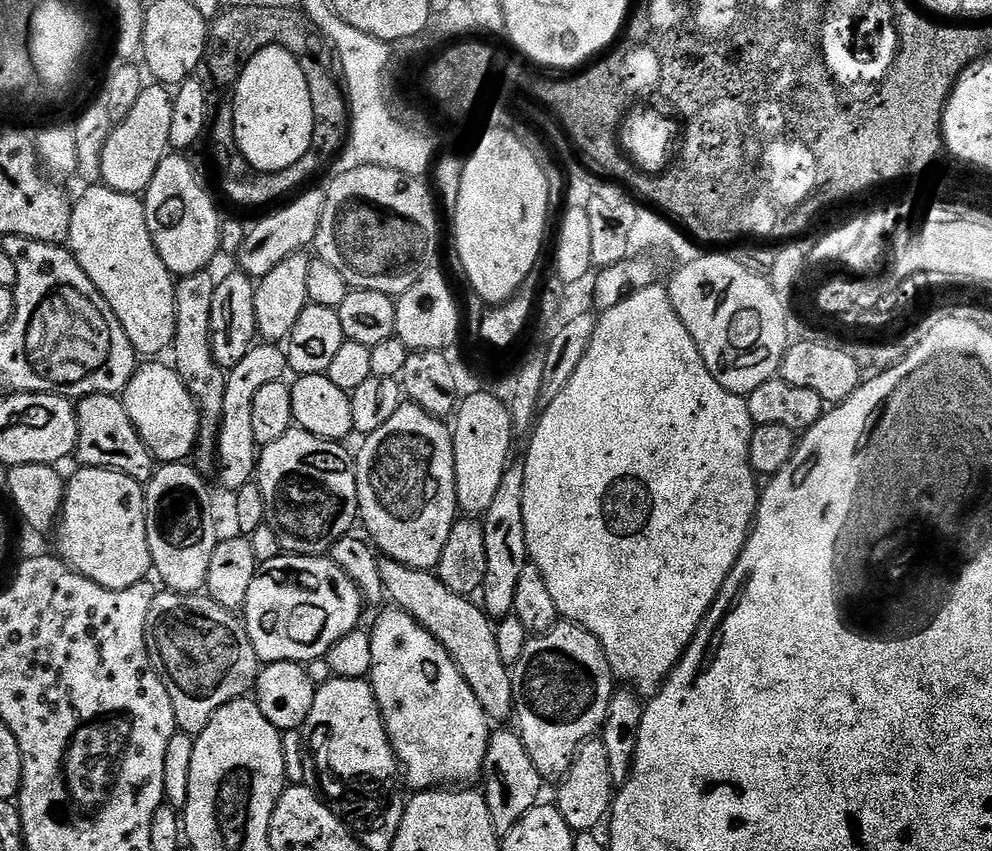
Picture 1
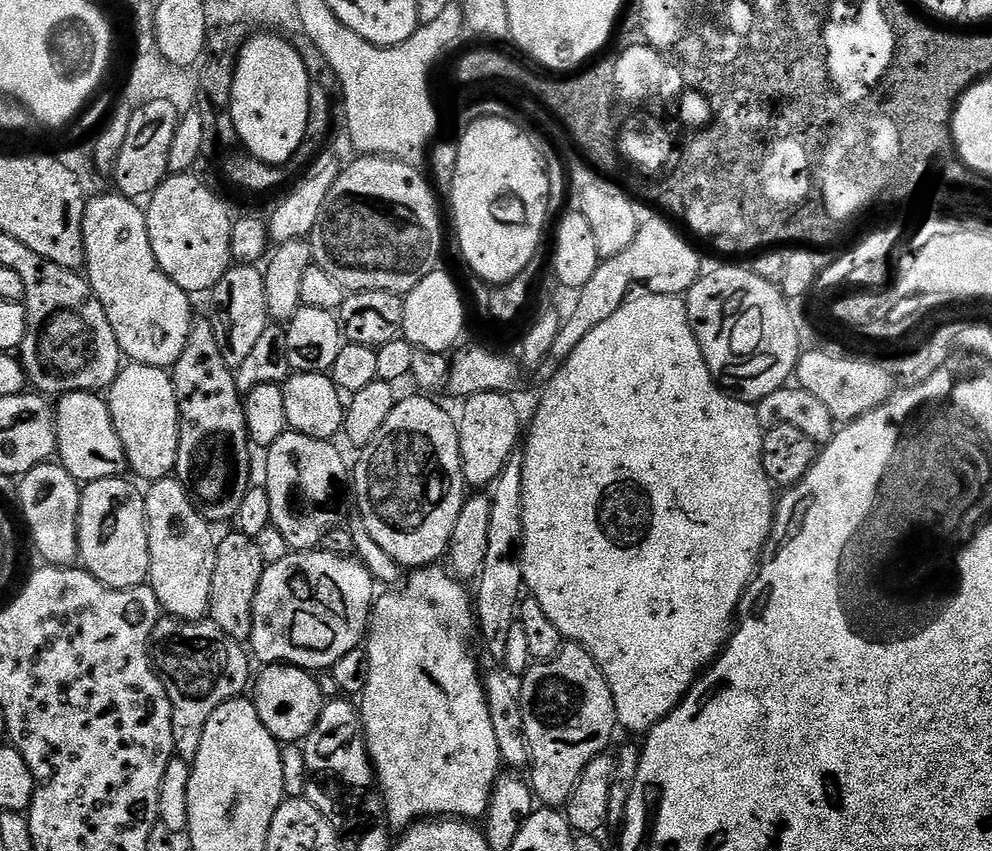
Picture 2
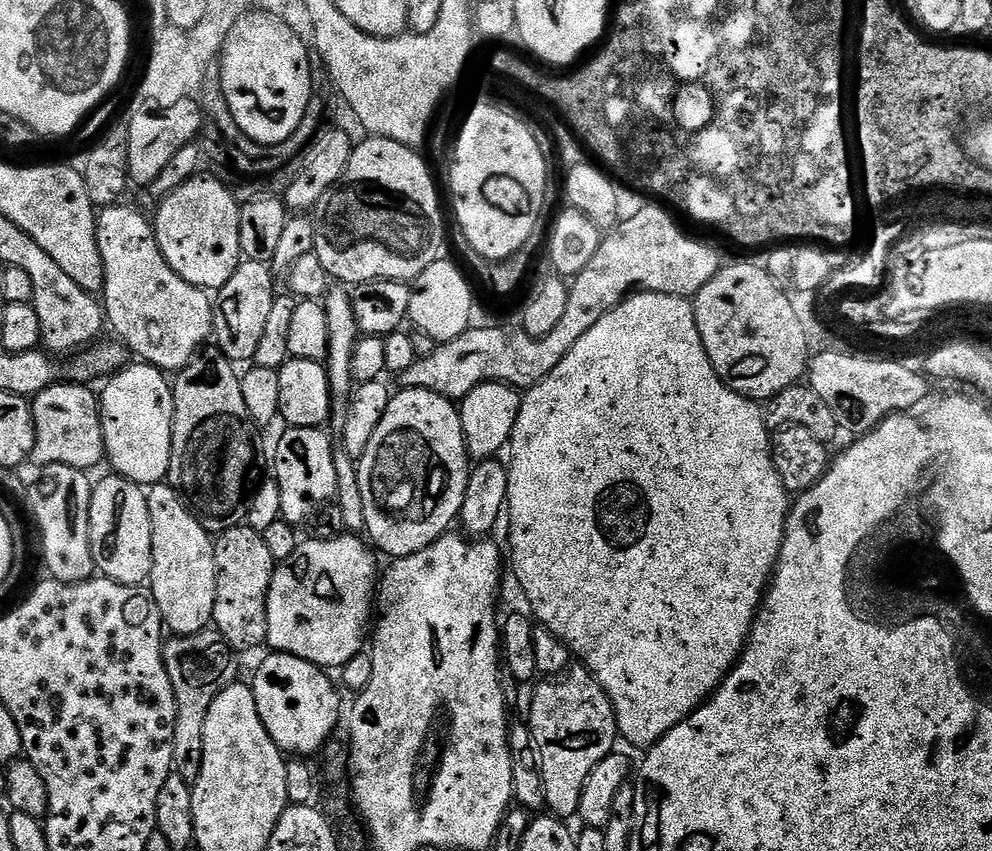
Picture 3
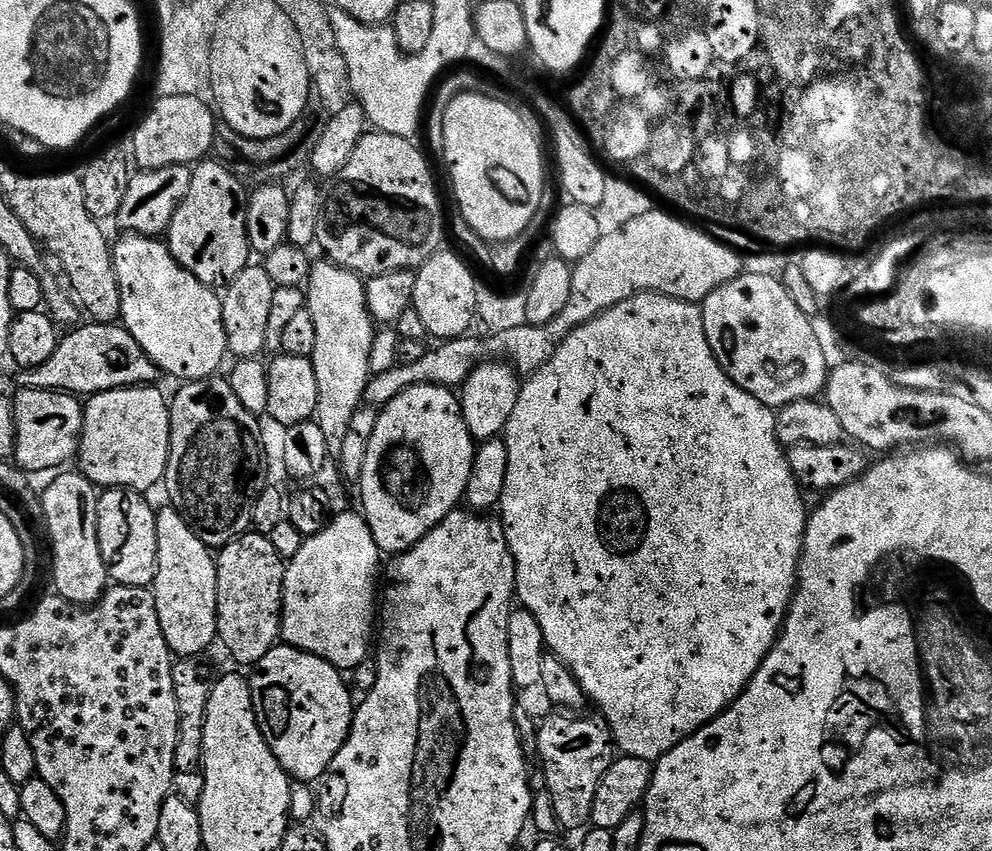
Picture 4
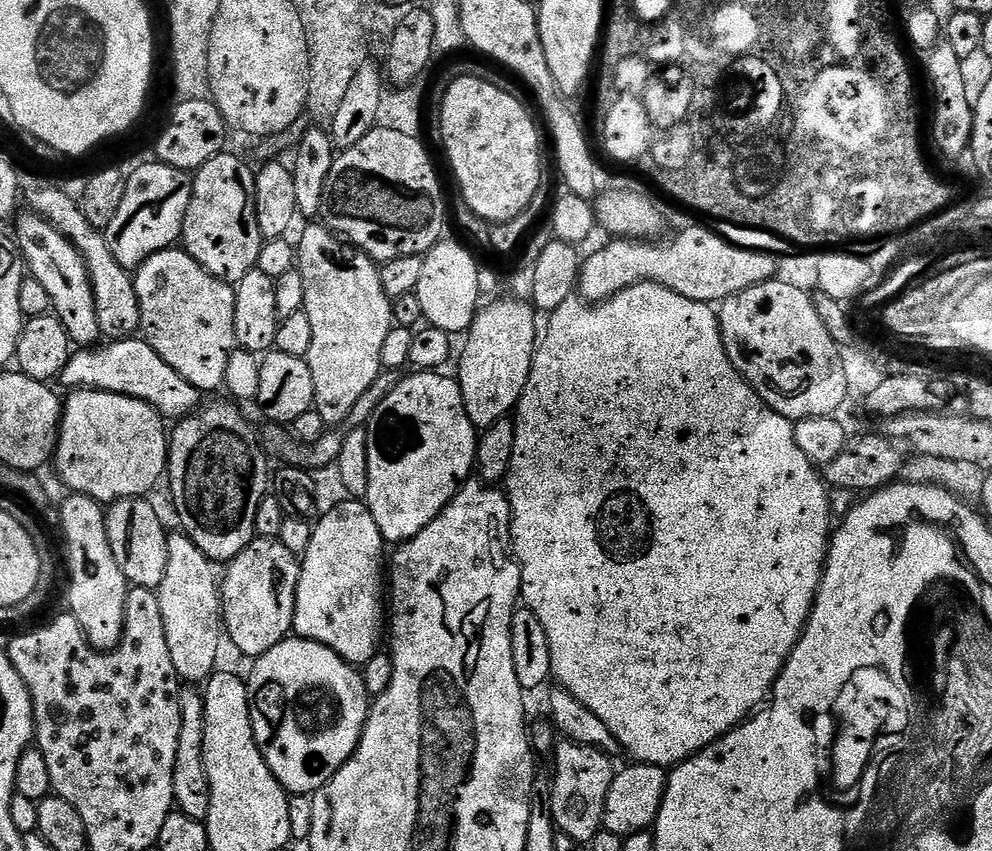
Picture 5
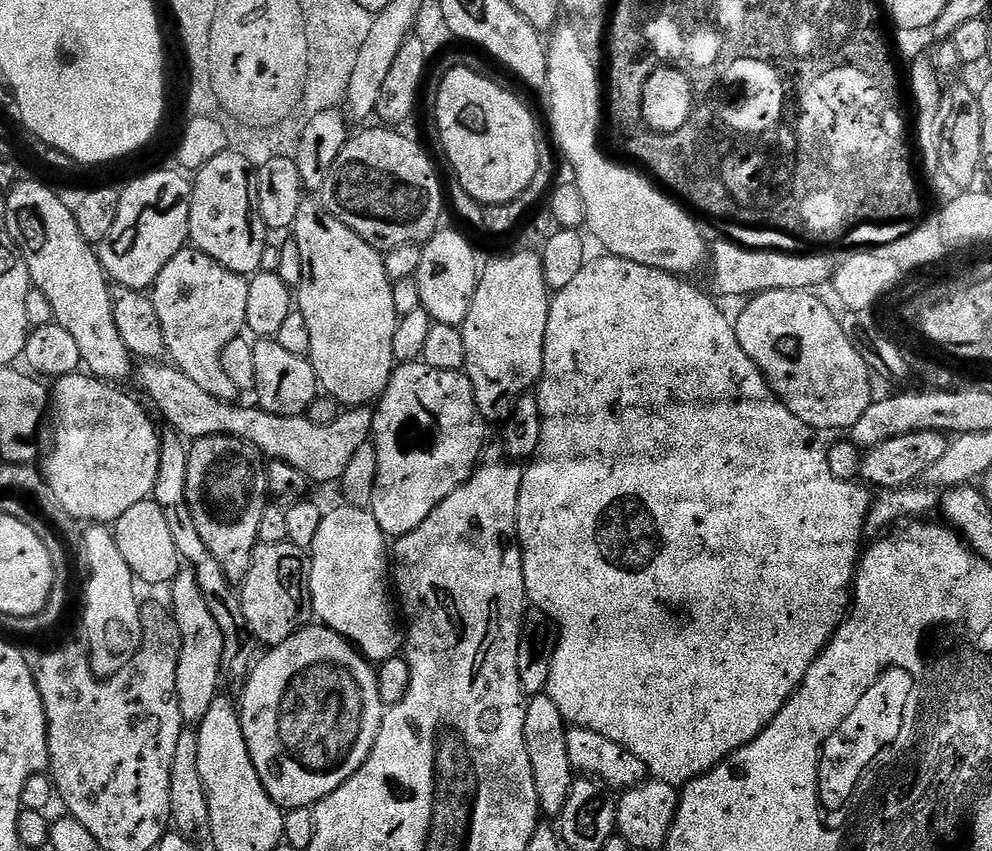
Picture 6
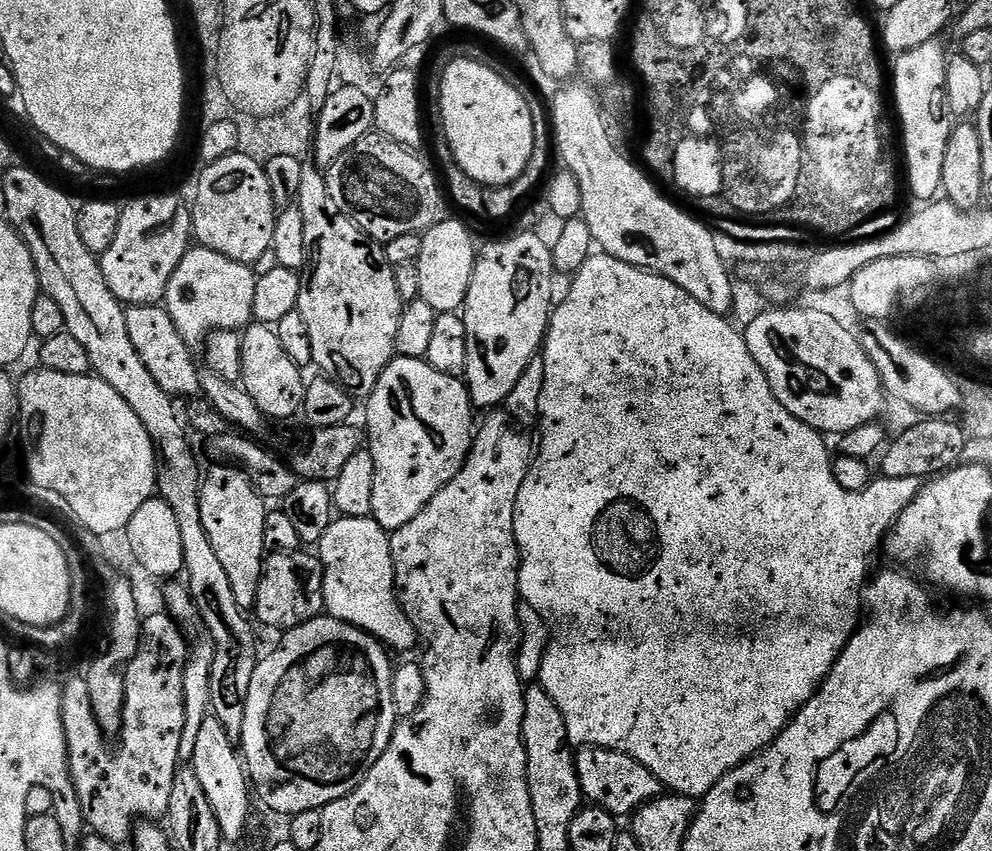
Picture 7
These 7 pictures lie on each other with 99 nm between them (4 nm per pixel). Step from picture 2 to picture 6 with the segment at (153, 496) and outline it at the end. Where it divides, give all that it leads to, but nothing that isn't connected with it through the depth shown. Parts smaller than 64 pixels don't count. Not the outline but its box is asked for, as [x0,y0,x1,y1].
[170,566,226,726]

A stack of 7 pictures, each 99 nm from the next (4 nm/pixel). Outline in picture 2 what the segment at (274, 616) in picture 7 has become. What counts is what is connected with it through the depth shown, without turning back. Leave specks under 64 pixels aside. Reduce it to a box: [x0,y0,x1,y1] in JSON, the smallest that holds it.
[210,530,266,641]

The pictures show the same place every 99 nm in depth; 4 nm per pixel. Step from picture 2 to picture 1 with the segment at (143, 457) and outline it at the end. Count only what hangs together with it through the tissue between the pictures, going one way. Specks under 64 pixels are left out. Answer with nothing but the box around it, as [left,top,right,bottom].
[122,362,200,464]

